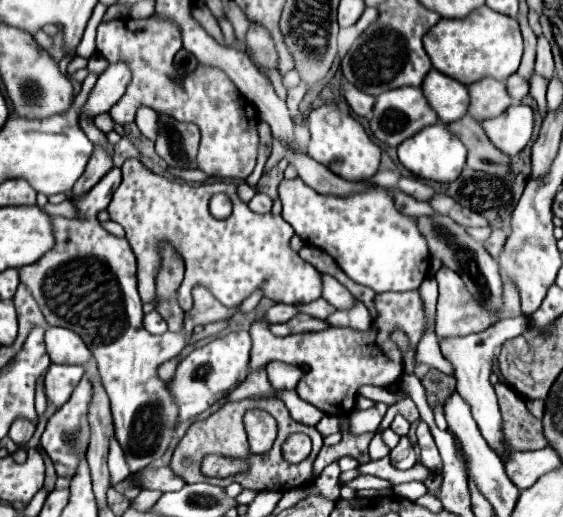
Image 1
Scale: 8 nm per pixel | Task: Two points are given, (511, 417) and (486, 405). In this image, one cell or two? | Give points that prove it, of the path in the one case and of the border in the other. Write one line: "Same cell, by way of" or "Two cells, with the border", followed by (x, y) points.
Two cells, with the border (493, 386), (497, 396), (499, 409), (501, 412), (501, 431), (503, 432), (503, 443), (505, 444), (506, 454)

